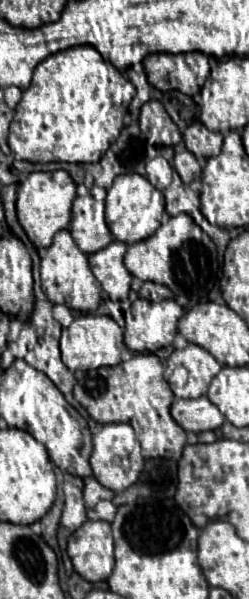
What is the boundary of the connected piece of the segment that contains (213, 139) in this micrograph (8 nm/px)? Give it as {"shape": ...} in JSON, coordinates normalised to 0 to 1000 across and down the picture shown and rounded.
{"shape":[[[779,204],[779,207],[763,207],[763,214],[739,217],[731,234],[787,264],[827,267],[827,264],[884,257],[900,230],[876,220],[843,220],[811,204]]]}

